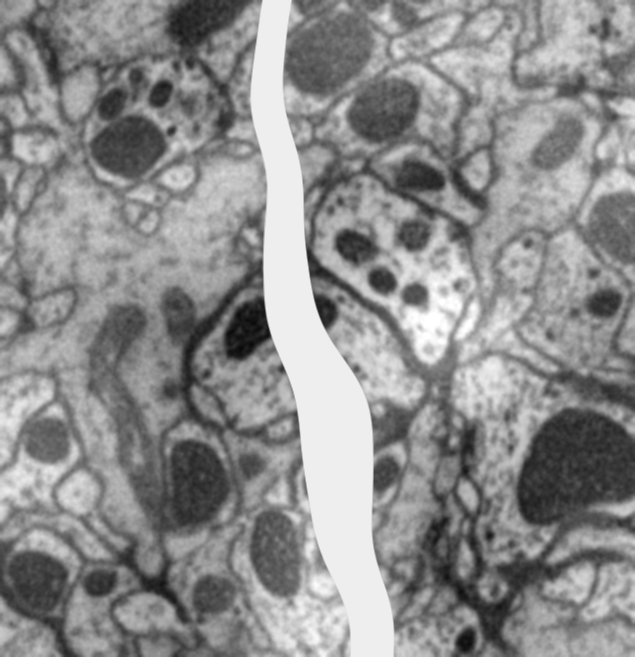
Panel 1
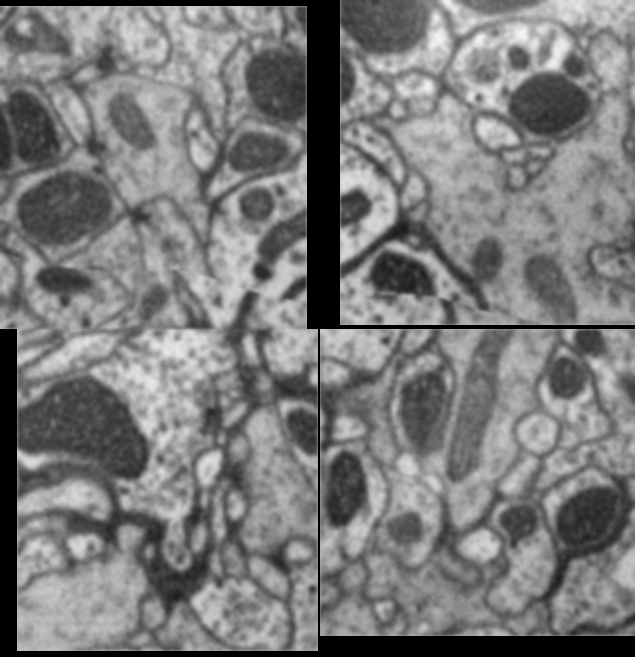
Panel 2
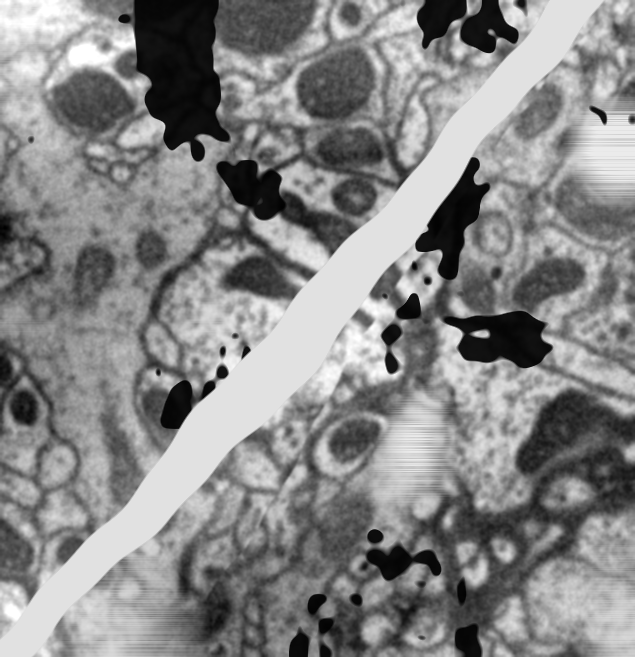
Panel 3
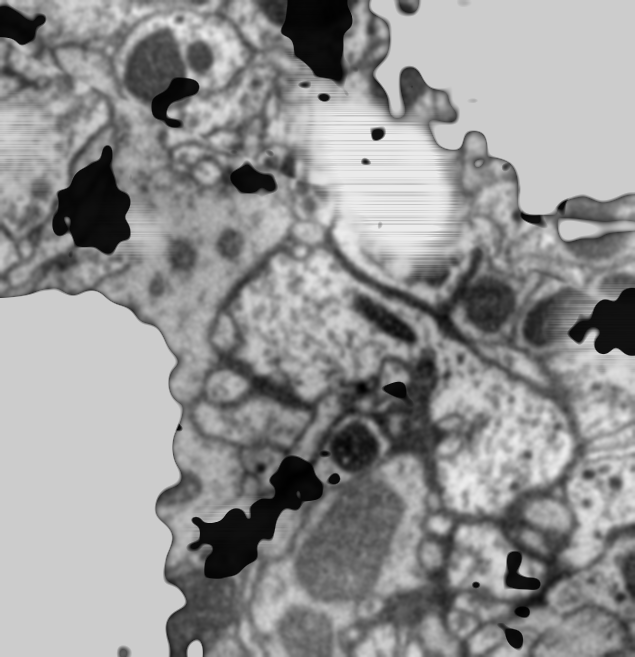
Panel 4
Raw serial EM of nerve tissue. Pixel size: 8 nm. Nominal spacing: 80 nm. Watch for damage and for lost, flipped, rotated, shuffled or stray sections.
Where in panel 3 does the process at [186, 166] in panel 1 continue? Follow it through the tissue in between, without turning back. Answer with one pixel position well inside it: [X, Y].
[148, 132]

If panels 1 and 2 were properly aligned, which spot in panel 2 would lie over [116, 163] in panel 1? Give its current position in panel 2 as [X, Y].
[558, 122]

